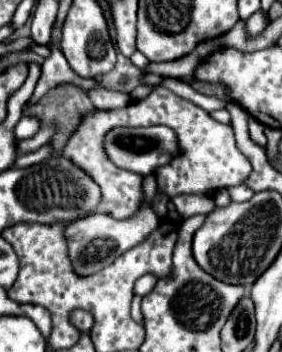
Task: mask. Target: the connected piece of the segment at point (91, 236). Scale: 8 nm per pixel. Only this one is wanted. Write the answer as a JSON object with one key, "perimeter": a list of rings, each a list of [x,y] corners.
{"perimeter":[[[152,174],[144,176],[142,194],[144,194],[144,198],[142,198],[142,204],[140,204],[138,212],[134,216],[126,218],[126,220],[116,220],[116,218],[108,218],[108,216],[102,216],[102,214],[94,214],[94,216],[78,220],[78,222],[74,222],[66,228],[70,260],[74,264],[74,270],[80,276],[100,272],[104,266],[112,264],[122,252],[126,252],[128,248],[138,244],[142,238],[146,238],[158,226],[158,216],[152,210],[152,202],[154,202],[154,196],[156,196],[156,178]]]}

